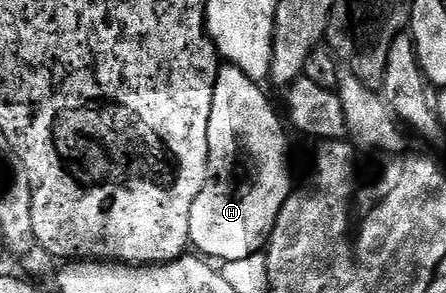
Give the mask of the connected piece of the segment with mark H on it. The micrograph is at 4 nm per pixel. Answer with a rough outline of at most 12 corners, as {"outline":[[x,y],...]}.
{"outline":[[220,67],[191,244],[262,253],[293,189],[284,121]]}

